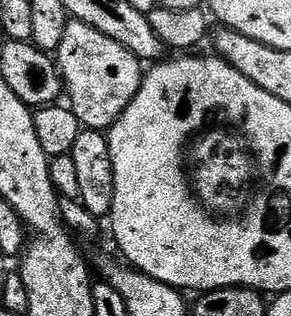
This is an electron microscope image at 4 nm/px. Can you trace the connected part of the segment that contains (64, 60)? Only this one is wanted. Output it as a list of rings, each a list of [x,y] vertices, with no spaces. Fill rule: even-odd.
[[[70,20],[55,60],[67,97],[69,93],[67,104],[86,129],[112,129],[141,86],[143,62],[131,55],[127,47],[115,43],[115,39],[107,39],[103,31],[95,31],[95,27],[87,27],[82,21]]]

